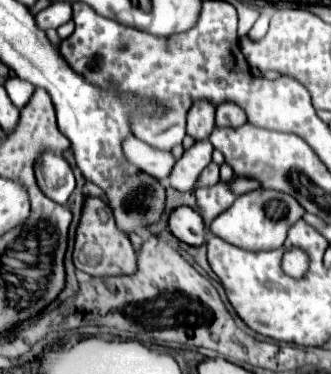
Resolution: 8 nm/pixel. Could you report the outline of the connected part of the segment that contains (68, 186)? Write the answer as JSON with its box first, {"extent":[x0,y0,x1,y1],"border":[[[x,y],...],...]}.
{"extent":[36,152,74,204],"border":[[[52,152],[42,154],[42,158],[36,162],[36,180],[42,192],[58,204],[66,204],[74,192],[72,168],[62,156],[56,156]]]}

